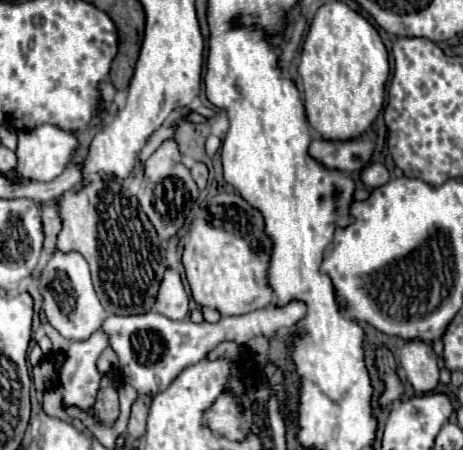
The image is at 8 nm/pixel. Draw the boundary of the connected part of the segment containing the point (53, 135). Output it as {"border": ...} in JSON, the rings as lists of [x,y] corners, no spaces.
{"border":[[[40,125],[36,129],[26,129],[18,133],[18,147],[16,147],[16,155],[18,155],[18,167],[14,169],[16,179],[18,181],[52,181],[54,177],[58,177],[66,163],[72,159],[74,151],[76,151],[76,137],[74,133],[62,131],[54,125]]]}

